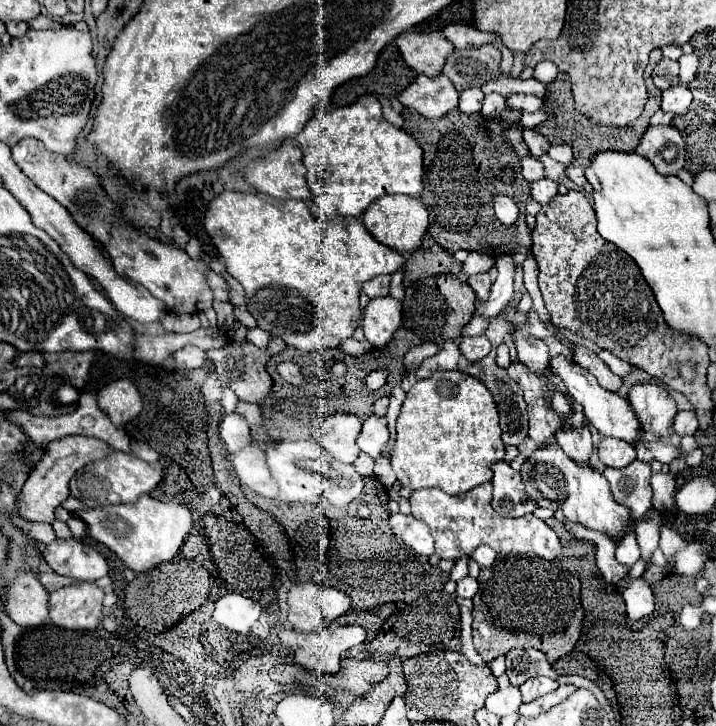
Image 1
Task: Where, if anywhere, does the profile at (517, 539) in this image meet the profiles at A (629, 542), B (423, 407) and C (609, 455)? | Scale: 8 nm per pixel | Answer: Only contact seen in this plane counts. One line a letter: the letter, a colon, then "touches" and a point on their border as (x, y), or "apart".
A: apart
B: touches (450, 493)
C: apart

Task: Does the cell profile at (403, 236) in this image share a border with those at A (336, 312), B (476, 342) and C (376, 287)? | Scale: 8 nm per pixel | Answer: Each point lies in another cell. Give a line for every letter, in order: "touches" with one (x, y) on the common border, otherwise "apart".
A: touches (380, 241)
B: apart
C: apart

